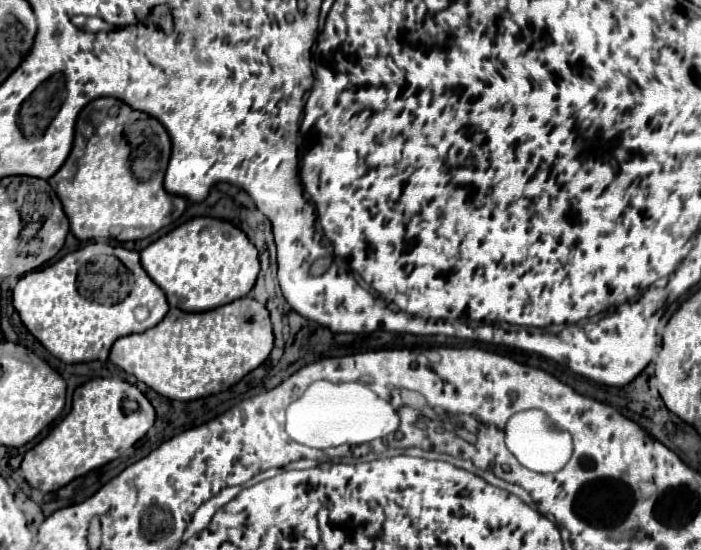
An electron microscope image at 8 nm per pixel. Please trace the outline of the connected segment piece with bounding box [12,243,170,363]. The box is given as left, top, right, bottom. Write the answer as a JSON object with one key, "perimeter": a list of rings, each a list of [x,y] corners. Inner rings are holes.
{"perimeter":[[[94,243],[80,251],[68,253],[60,261],[26,273],[14,287],[14,309],[18,311],[22,323],[26,329],[46,347],[48,353],[58,357],[64,363],[90,363],[90,361],[106,361],[110,347],[116,339],[130,335],[130,333],[144,333],[146,329],[158,325],[162,317],[168,313],[168,301],[164,291],[146,275],[146,271],[140,265],[140,255],[136,251],[128,251],[124,247],[112,247],[106,243]],[[96,255],[114,255],[118,257],[134,275],[134,289],[132,293],[118,305],[100,305],[92,303],[78,295],[78,289],[68,291],[62,289],[64,275],[76,277],[82,263],[90,261]],[[138,305],[146,305],[150,309],[150,319],[140,321]],[[136,309],[136,314],[134,310]]]}

